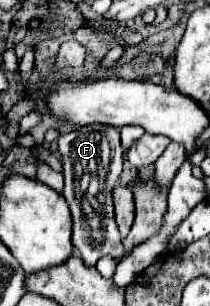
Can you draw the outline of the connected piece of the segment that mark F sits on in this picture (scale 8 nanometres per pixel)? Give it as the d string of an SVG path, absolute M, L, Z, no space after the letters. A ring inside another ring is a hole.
M91 125L75 127L59 137L59 151L65 175L63 197L69 203L73 215L73 247L79 251L87 265L95 265L103 255L123 257L125 249L121 235L113 219L111 191L123 169L123 147L119 141L119 129Z

